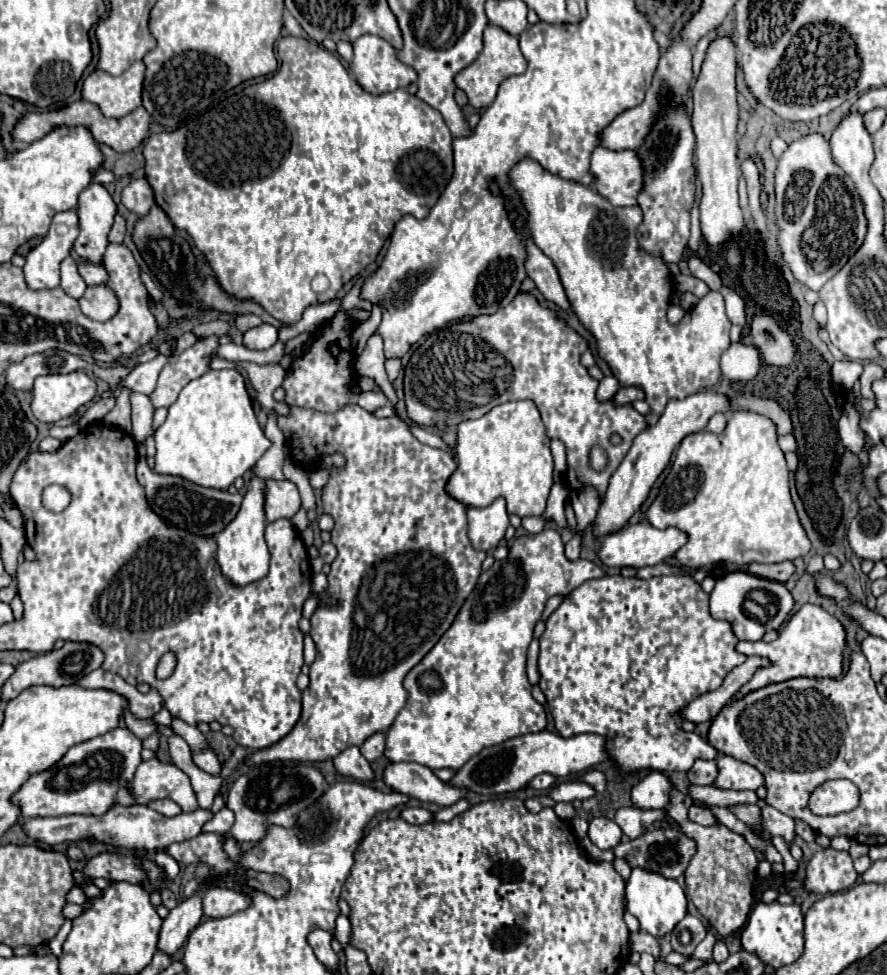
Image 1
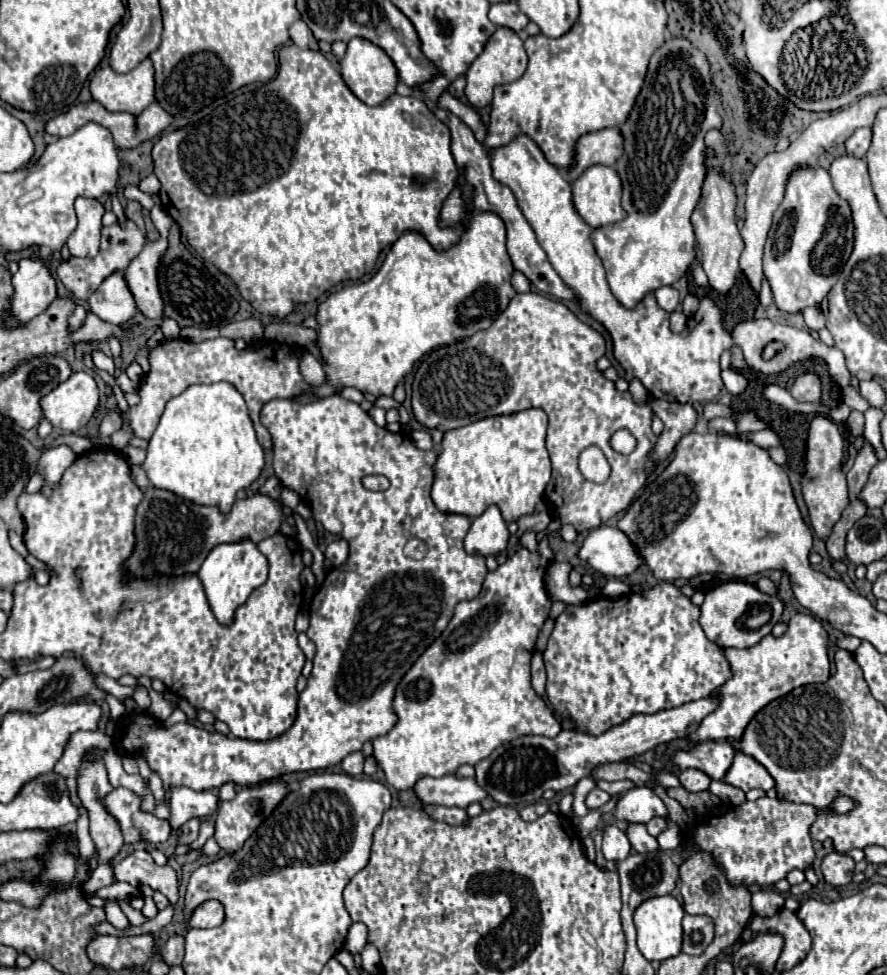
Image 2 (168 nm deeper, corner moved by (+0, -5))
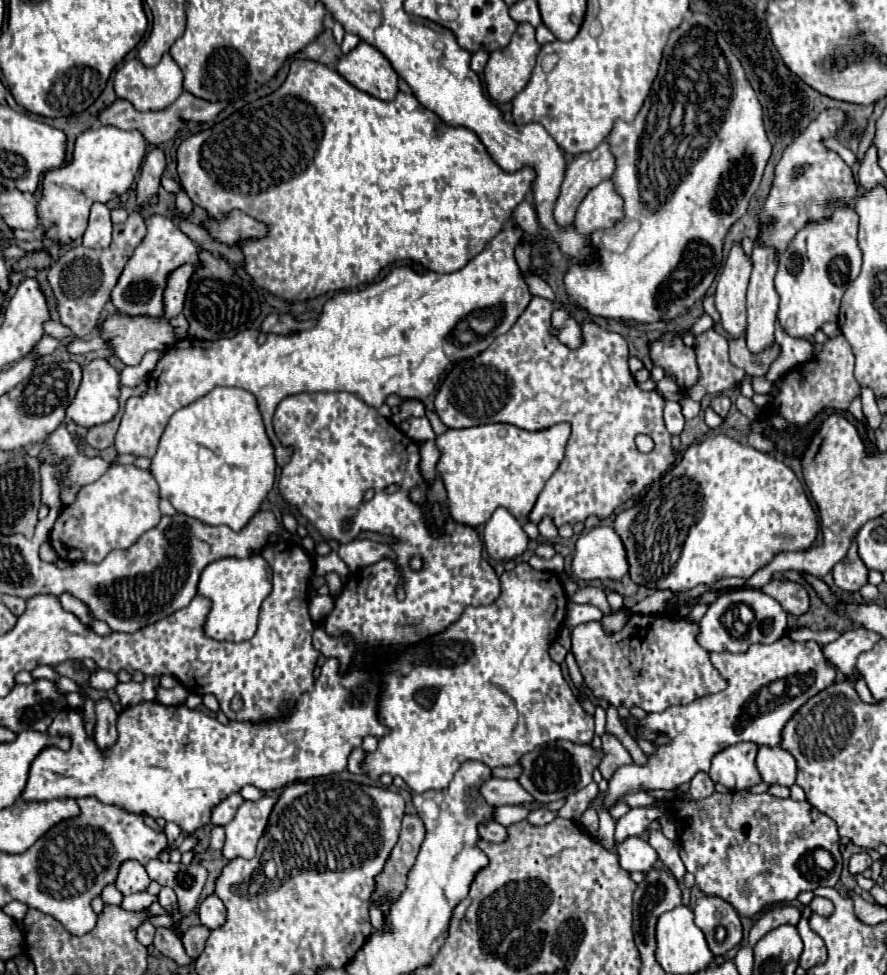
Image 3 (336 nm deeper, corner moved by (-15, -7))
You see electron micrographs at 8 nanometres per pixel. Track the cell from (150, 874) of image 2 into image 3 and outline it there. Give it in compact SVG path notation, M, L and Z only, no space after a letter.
M151 859L151 863L147 863L145 869L151 881L157 881L159 885L171 887L175 891L179 899L179 915L175 915L175 923L179 925L179 921L195 909L201 889L207 881L207 869L199 861L183 865L183 863L163 863L159 859Z

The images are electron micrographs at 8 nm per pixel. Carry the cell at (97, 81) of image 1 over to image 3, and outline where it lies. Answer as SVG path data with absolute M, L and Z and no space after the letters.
M169 53L155 67L145 67L137 57L123 63L115 73L115 93L121 99L131 101L139 111L157 111L169 107L183 91L183 73Z

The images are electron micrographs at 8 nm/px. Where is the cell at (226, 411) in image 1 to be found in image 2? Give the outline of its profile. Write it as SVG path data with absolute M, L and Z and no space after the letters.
M232 383L190 385L182 395L168 401L164 415L148 443L148 455L142 463L150 483L158 489L168 489L198 505L216 505L222 513L228 513L236 501L236 491L246 489L260 475L264 467L264 449L256 439L246 403Z

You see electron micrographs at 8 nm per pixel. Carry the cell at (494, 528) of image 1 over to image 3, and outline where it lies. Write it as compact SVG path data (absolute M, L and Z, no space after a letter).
M499 507L483 529L485 551L495 561L509 561L525 553L529 537L521 523L503 507Z

